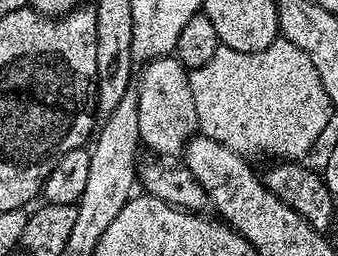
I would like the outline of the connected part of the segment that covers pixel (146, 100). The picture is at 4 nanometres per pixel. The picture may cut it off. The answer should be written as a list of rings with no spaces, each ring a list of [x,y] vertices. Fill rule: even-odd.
[[[171,55],[169,57],[157,57],[154,61],[147,61],[145,64],[141,66],[140,75],[142,71],[142,78],[137,78],[136,88],[138,91],[138,140],[141,142],[143,146],[146,145],[151,150],[149,151],[151,154],[165,157],[167,159],[174,159],[174,157],[183,152],[185,150],[186,144],[190,142],[191,137],[195,136],[196,130],[198,129],[198,120],[196,119],[196,99],[192,99],[192,83],[190,82],[190,74],[186,68],[184,68],[181,63],[179,63],[177,56]]]

